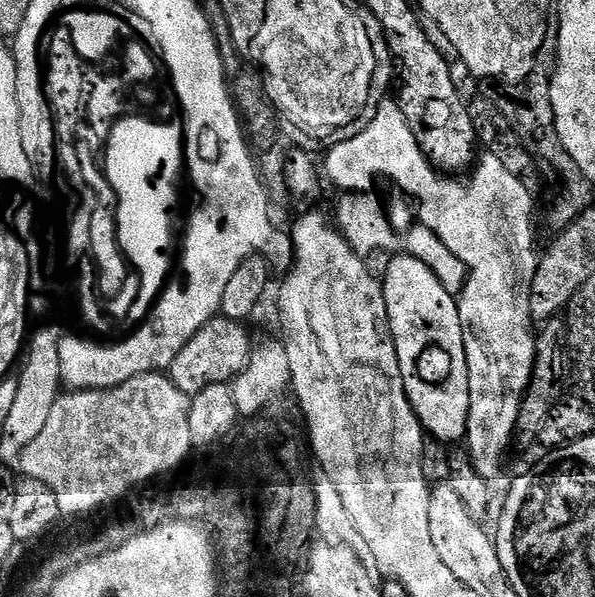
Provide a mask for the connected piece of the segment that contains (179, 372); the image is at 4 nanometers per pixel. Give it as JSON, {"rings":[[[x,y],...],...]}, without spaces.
{"rings":[[[215,317],[203,325],[185,345],[167,368],[169,380],[184,395],[194,396],[209,383],[229,383],[244,371],[253,352],[249,331],[244,322]]]}

